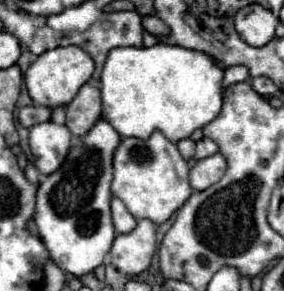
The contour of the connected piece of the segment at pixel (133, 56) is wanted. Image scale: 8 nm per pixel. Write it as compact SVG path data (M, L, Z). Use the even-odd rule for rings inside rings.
M166 43L140 49L116 47L108 53L102 69L102 119L106 119L120 137L146 139L154 129L160 129L168 141L178 143L220 113L222 79L224 69L198 51Z

